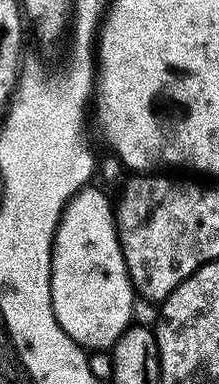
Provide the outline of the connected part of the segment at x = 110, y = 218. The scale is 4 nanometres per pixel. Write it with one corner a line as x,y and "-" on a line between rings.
78,202
71,203
62,215
58,233
54,239
56,256
66,260
70,252
82,248
86,240
98,239
98,257
94,268
55,267
52,274
52,302
60,326
74,341
86,350
110,350
131,327
134,316
136,293
130,281
130,271
122,253
122,244
116,231
116,216
106,204
99,208
81,208

